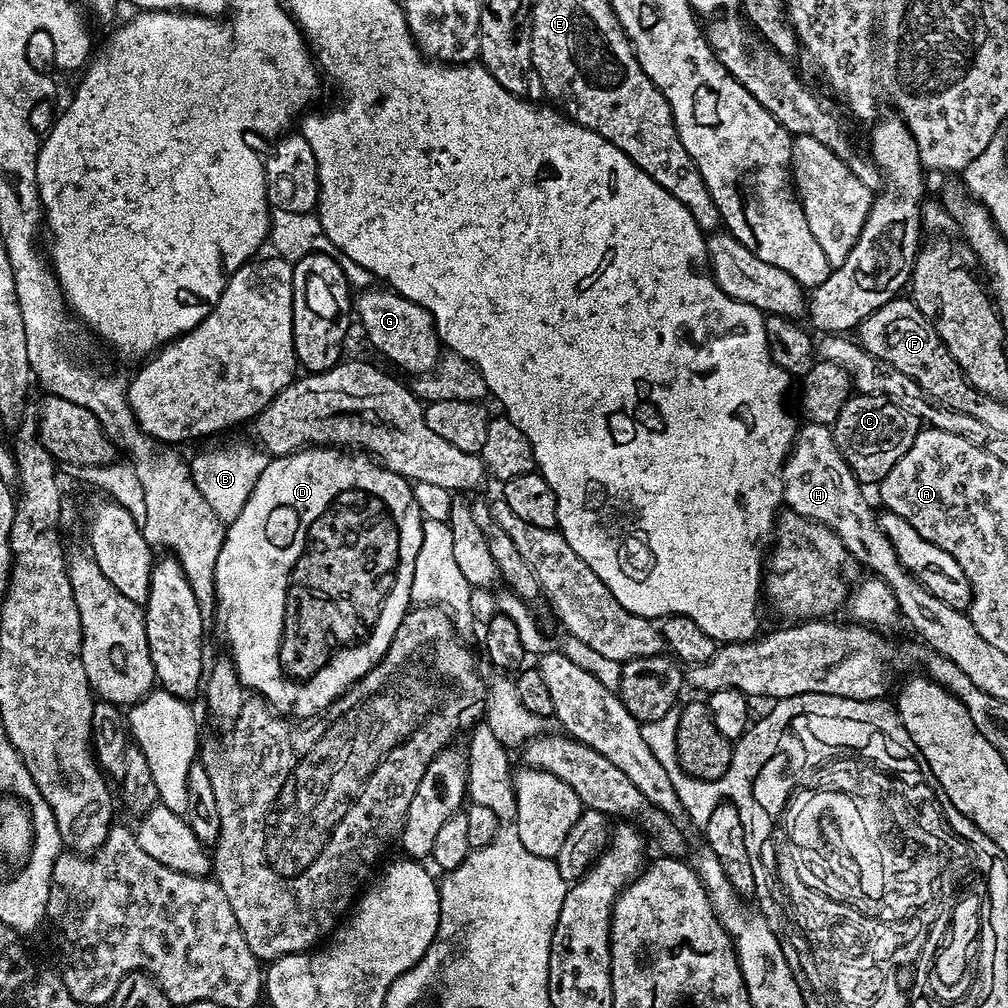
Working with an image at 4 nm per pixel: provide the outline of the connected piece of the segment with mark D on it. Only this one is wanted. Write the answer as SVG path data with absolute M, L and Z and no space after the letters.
M335 446L302 448L298 452L269 459L266 470L262 470L262 478L254 482L254 490L250 490L250 498L246 498L246 506L242 506L242 514L227 525L224 533L226 562L214 566L216 612L241 684L249 693L265 700L273 712L300 722L319 717L347 688L357 684L384 657L390 642L394 642L394 634L413 603L414 562L422 546L425 521L416 505L412 487L405 476L394 474L359 450L341 450Z

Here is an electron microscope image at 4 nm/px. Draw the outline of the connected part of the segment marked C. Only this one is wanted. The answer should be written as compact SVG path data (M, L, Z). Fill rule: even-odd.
M849 395L846 406L831 425L832 437L850 470L861 485L879 485L894 470L894 462L914 446L914 438L922 430L922 422L914 414L902 410L894 402L881 396Z

